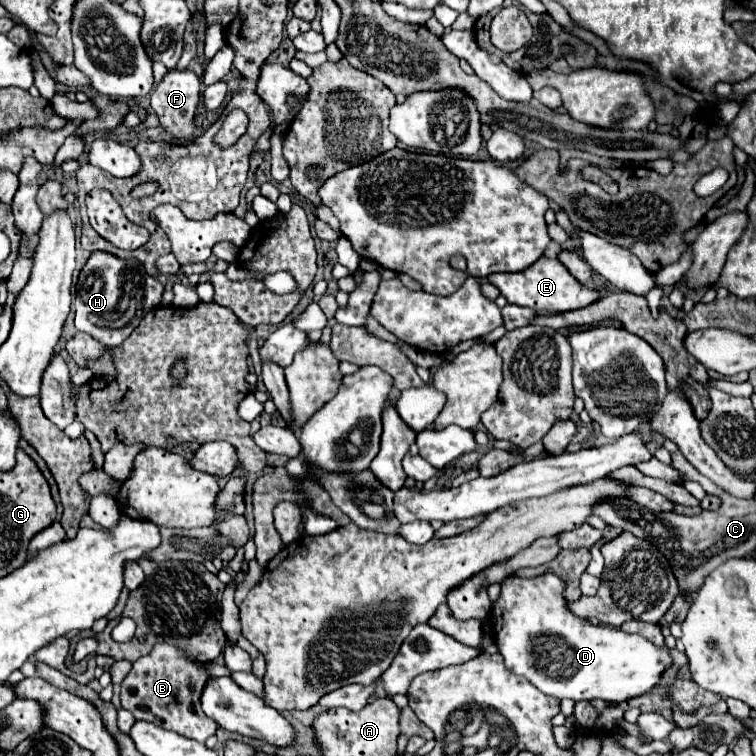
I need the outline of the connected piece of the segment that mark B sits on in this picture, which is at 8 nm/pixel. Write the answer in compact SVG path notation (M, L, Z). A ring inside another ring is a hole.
M165 643L153 647L153 651L133 663L131 673L121 683L121 707L129 709L135 719L151 721L163 729L175 731L187 739L205 743L215 735L217 723L207 717L199 703L199 691L211 675L205 673L197 661L185 659L185 655Z

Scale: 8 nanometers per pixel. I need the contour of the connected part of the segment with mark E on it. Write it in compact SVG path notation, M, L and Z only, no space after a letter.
M547 257L537 259L525 271L495 273L495 275L489 275L487 279L489 279L489 283L493 283L501 291L501 295L507 299L507 303L513 303L513 305L519 305L519 307L529 307L533 311L563 313L563 311L587 307L587 305L591 305L593 301L597 301L601 297L599 291L577 283L575 277L557 259L547 259Z

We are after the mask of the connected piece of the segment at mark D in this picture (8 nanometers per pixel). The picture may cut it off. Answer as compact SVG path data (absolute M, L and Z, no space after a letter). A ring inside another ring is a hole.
M545 573L539 577L531 577L531 579L509 575L507 579L503 579L501 595L493 603L493 609L489 615L489 625L493 629L495 645L505 659L505 667L509 671L513 671L515 675L529 679L545 695L553 695L557 699L573 699L575 703L591 701L591 699L621 703L631 697L649 693L653 689L653 685L659 683L661 673L671 665L669 653L661 651L651 641L643 639L641 635L629 635L629 633L623 633L621 629L613 629L609 625L593 625L593 623L587 623L587 619L573 615L571 609L567 607L567 599L563 595L565 589L567 589L565 579L561 579L555 573ZM545 635L557 637L557 645L561 647L561 651L565 647L565 655L563 653L561 655L543 655L543 651L547 651L547 647L539 645L537 637L545 637Z

